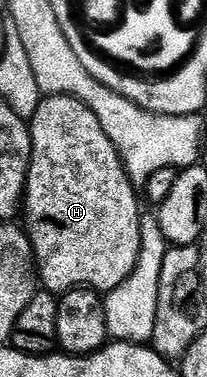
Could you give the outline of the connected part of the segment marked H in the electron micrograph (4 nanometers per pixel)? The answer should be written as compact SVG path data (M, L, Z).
M50 95L41 98L38 109L30 120L30 130L32 133L32 164L28 170L28 185L22 211L25 216L28 214L26 234L32 243L32 251L36 254L38 279L43 290L63 293L73 291L75 287L86 287L101 293L112 291L118 285L122 285L122 281L126 281L126 277L130 277L140 252L140 224L142 222L140 203L136 200L137 188L134 186L132 178L128 176L128 169L124 165L124 160L120 158L120 153L110 141L110 137L106 137L98 117L94 117L94 113L81 99L75 99L72 95Z

